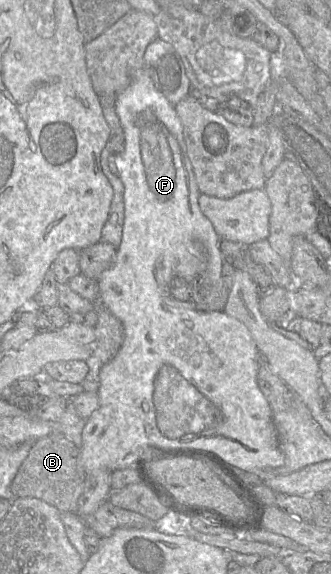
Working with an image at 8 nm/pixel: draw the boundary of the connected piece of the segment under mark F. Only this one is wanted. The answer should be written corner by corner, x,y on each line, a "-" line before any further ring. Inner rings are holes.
146,66
133,72
130,84
115,99
115,111
124,134
124,147
116,156
118,176
124,185
124,221
121,242
116,249
115,262
98,278
98,302
121,322
124,338
114,358
100,369
97,391
99,408
85,420
82,430
79,463
86,473
94,470
115,471
131,468
132,466
136,467
146,457
175,450
205,452
224,459
233,467
246,471
280,467
285,461
284,454
279,446
278,434
273,421
273,411
258,386
257,374
261,355
249,330
240,321
230,317
224,311
199,311
193,303
193,293
200,281
207,280
213,285
219,282
222,270
222,255
219,250
220,238
212,223
199,208
198,198
200,192
187,155
183,125
174,106
156,89
149,68

